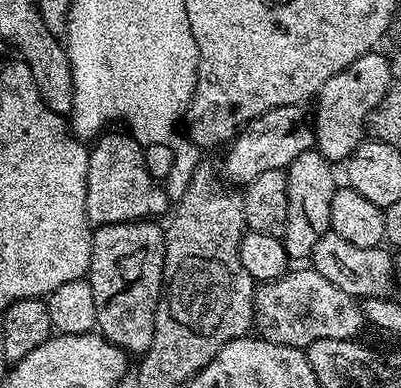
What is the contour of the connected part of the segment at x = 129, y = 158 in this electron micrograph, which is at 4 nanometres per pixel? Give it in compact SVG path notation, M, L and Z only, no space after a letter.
M103 132L93 139L88 156L88 188L84 208L91 227L154 220L166 210L166 194L148 172L143 147L129 133Z

